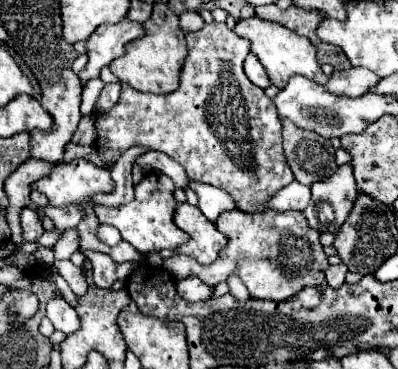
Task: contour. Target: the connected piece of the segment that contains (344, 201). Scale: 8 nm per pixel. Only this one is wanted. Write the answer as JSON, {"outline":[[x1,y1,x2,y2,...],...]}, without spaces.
{"outline":[[340,166,328,180,312,184,312,200,304,210,308,224,318,232,336,234,350,214,358,186,350,166]]}

